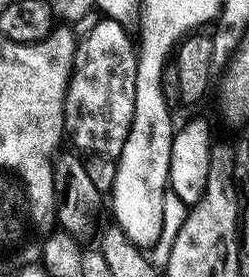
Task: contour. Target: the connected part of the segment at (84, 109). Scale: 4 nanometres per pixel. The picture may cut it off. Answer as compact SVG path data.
M100 17L93 32L78 39L63 109L65 134L76 151L118 156L125 148L137 92L137 46L131 38L117 20Z

